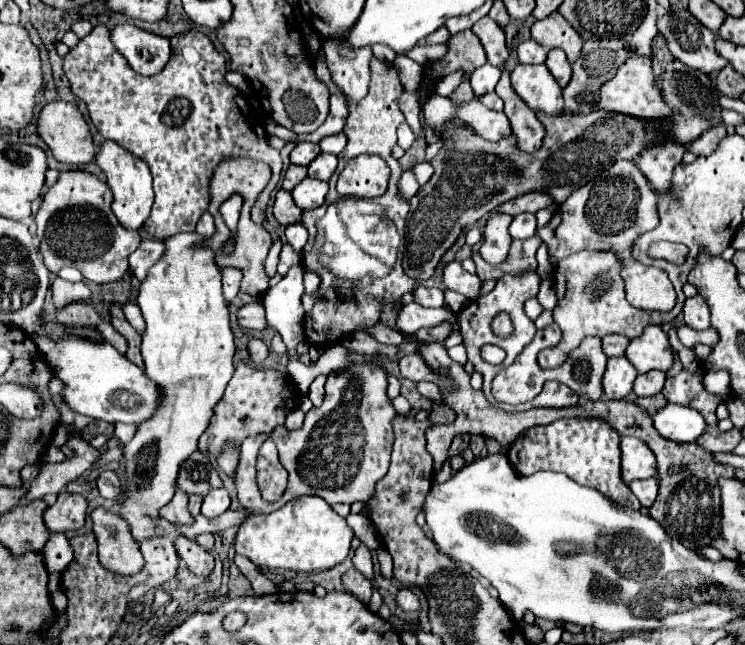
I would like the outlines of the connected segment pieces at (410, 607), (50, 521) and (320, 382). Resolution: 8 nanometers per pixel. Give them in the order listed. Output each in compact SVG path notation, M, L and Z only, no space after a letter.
M401 588L397 592L397 606L403 610L403 612L413 612L419 608L419 598L411 592L411 590L405 590Z
M61 492L57 502L47 508L47 528L51 532L69 532L79 530L85 524L87 500L81 494Z
M315 378L313 380L313 384L311 384L311 392L309 392L309 400L313 402L313 406L319 406L321 402L323 402L323 396L325 396L325 382L327 382L327 378Z

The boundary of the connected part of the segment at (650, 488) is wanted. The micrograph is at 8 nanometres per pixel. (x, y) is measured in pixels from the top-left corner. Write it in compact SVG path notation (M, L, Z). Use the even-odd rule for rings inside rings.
M647 478L647 480L635 480L633 484L629 484L629 488L639 498L641 506L649 508L655 502L655 498L657 498L657 488L659 486L657 486L655 478Z

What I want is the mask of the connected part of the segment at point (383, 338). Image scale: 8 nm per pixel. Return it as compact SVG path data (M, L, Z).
M377 322L373 328L367 328L365 332L371 334L375 340L379 340L383 344L397 344L397 346L403 344L403 336L395 330L391 330L389 326L385 326L383 322Z

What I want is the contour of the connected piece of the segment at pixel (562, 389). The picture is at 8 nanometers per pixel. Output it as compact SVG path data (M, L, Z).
M545 382L541 394L527 402L525 408L569 408L577 404L577 394L561 382Z

